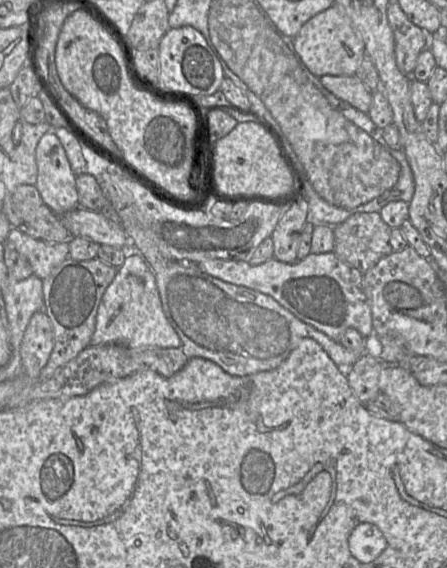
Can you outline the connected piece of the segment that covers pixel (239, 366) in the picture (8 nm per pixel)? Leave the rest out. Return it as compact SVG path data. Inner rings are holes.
M168 261L166 262L165 266L163 266L162 269L152 269L156 277L156 285L160 295L164 315L168 322L170 323L170 325L178 334L181 340L181 349L189 359L203 358L206 360L210 360L217 364L218 366L220 366L226 373L232 376L247 376L276 369L285 359L287 359L289 354L292 352L292 350L294 350L297 347L299 342L305 338L312 339L316 341L318 344L320 344L320 346L326 351L326 353L333 360L333 362L341 370L344 370L346 373L349 367L358 359L359 355L356 354L353 350L344 347L334 339L330 338L325 333L317 330L316 328L309 324L304 323L296 316L294 316L290 311L281 306L271 296L249 289L247 287L237 286L234 284L224 282L218 278L215 278L201 271L200 268L196 265L196 263L198 262Z

